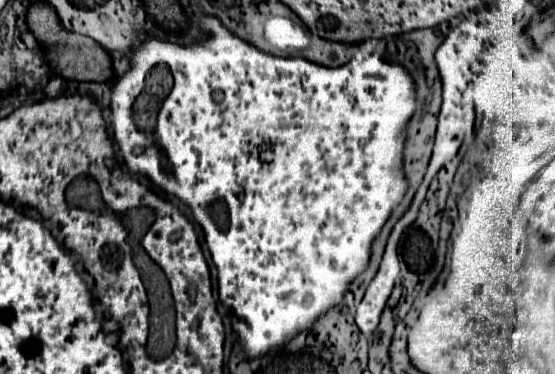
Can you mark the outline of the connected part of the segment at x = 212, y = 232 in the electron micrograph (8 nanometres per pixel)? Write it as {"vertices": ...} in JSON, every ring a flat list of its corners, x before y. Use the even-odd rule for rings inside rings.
{"vertices":[[202,16,200,28,202,28,202,32,208,34,208,38,200,44,190,46,190,48,182,48,180,44,162,42,162,40,148,40,148,42,136,44,136,48,132,50,132,68,116,80,116,86,112,90,112,116,114,116,112,124,114,124,116,142,124,154,126,166,132,172,140,172,140,174,148,176,158,188,162,188,164,192,168,192,172,196,178,196,180,200,184,200,184,204,190,206,194,220,204,230,206,244,208,244,212,260,218,268,220,302,230,304,234,308,232,328,234,328,236,336,242,340,246,356,254,358,254,356,270,352,272,348,282,348,298,332,310,330,314,326,314,322,326,310,330,310,332,306,342,302,346,286,358,274,362,274,366,270,366,264,370,258,370,246,372,246,374,238,378,236,380,228,390,218,392,210,402,200,402,196,406,194,406,188,408,188,408,180,406,180,406,174,402,168,402,142,404,142,406,122,412,118,412,114,418,108,416,86,414,86,412,76,406,70,402,70,402,65,388,63,382,58,374,58,374,56,368,56,366,60,354,58,346,66,324,68,324,66,318,66,318,64,308,62,304,58,281,58,261,52,255,46,228,32,222,26,222,22,218,22,218,18,214,18,214,16],[158,64,164,64,170,70,170,74,174,78,174,88,170,90,166,100,160,102,156,126,148,134,148,132,138,130,138,126,136,126,134,102,146,86,146,76],[214,92,222,92,220,102,214,100]]}

